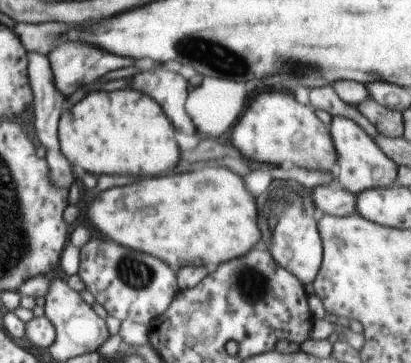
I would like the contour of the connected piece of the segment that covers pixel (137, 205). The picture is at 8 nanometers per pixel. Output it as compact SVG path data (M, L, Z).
M215 165L171 177L145 177L139 183L101 191L97 197L92 197L85 215L92 232L111 237L111 241L119 241L119 245L127 245L129 249L139 249L139 253L151 253L153 257L167 261L166 264L175 270L187 265L215 269L219 263L245 256L261 238L255 223L255 207L243 189L241 177Z

